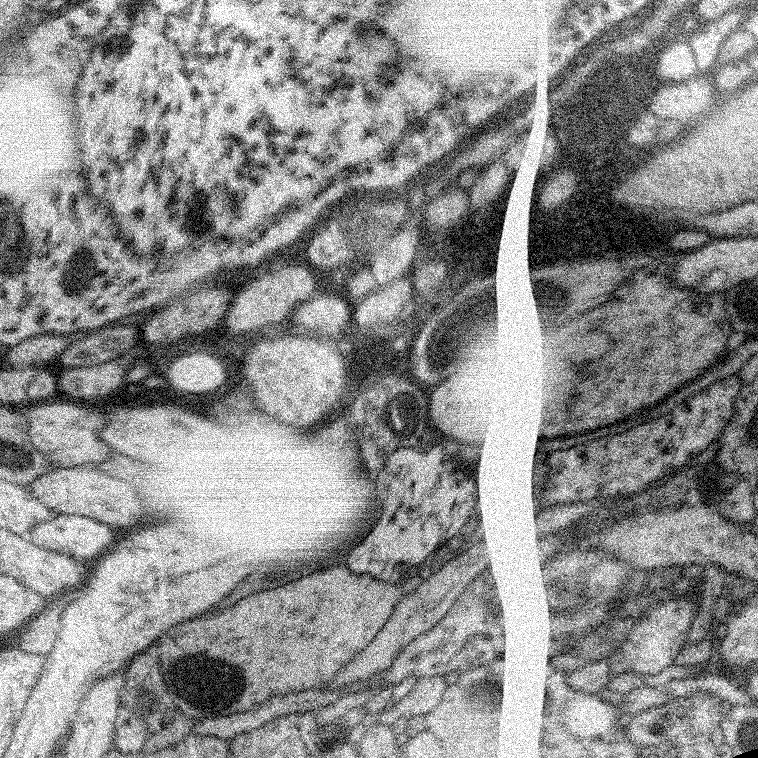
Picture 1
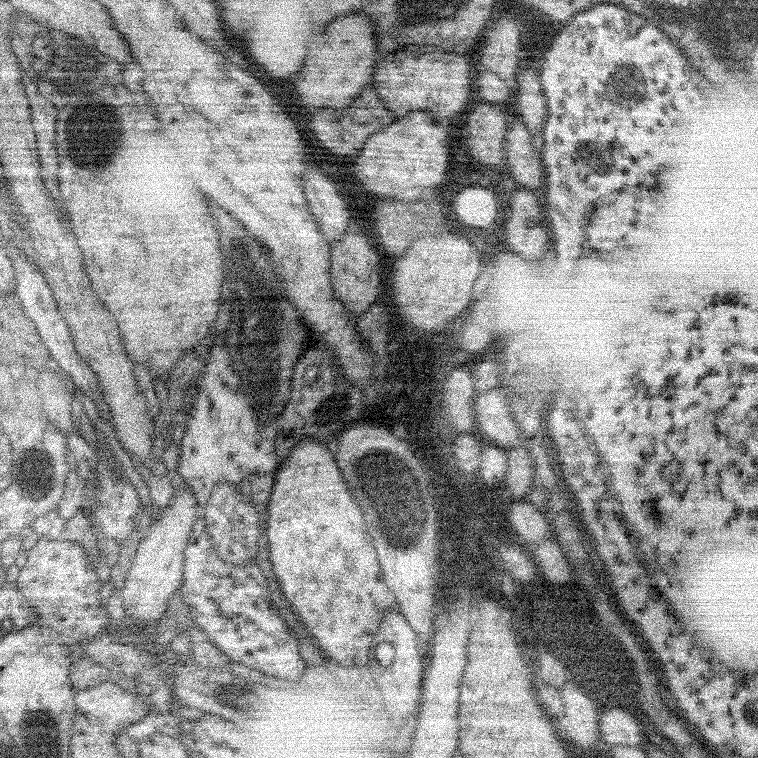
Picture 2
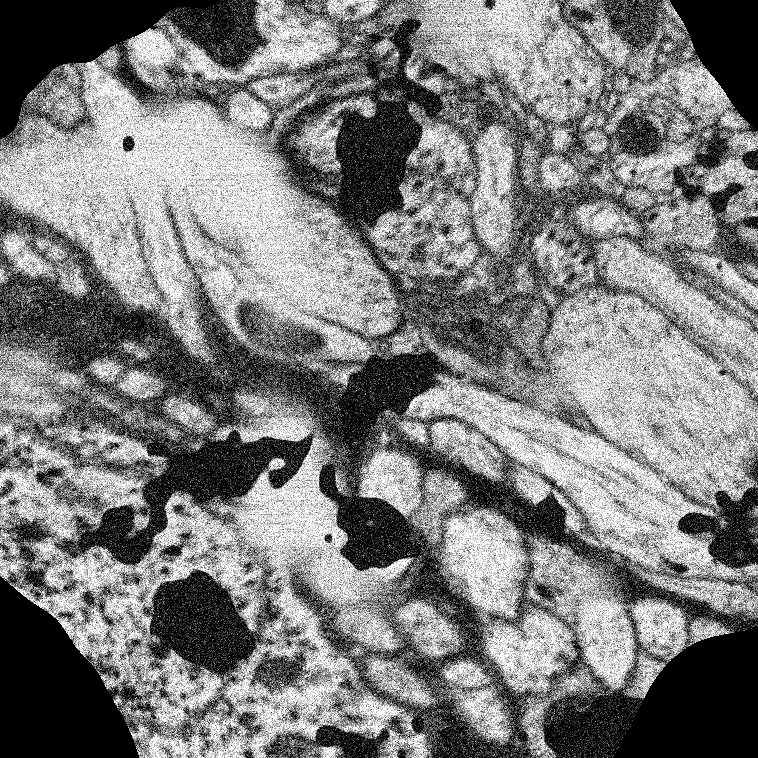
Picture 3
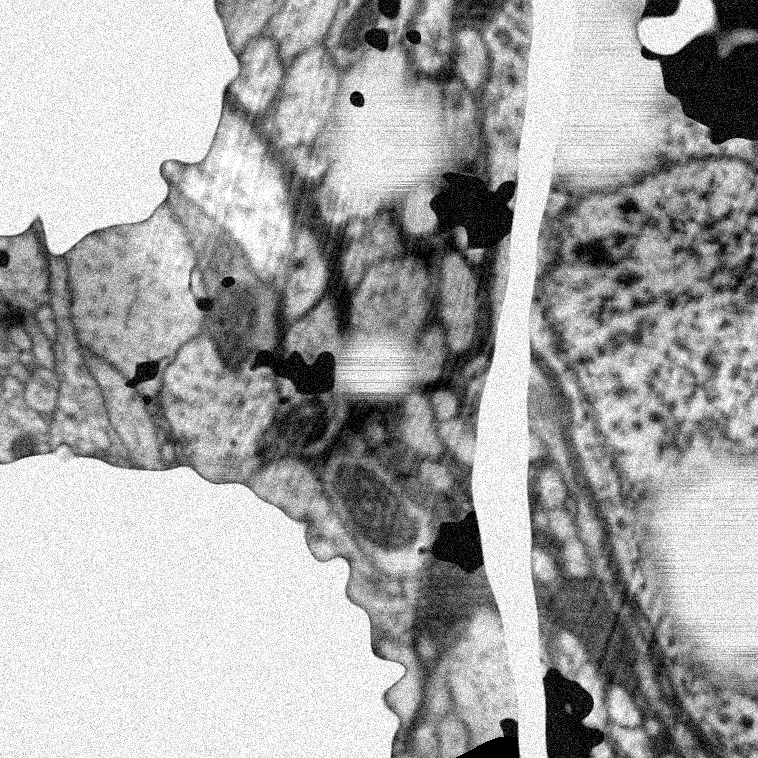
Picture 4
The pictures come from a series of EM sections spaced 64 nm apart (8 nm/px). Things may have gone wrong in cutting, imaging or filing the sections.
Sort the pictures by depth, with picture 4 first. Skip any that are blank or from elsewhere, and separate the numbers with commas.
4, 1, 2, 3

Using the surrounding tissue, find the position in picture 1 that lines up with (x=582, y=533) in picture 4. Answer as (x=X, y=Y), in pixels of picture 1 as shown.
(x=495, y=161)

